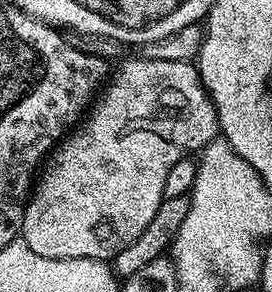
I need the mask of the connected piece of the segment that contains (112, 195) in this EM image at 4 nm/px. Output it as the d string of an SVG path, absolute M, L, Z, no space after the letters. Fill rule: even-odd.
M128 56L117 66L120 67L116 75L114 70L83 121L49 153L39 171L28 205L24 207L20 229L22 241L28 245L30 252L38 252L38 256L46 256L50 260L115 258L122 248L134 244L134 240L146 232L146 224L154 220L154 212L158 212L160 203L165 199L166 175L173 164L195 155L195 150L203 146L204 149L211 147L220 134L212 95L202 84L200 72L192 62Z

